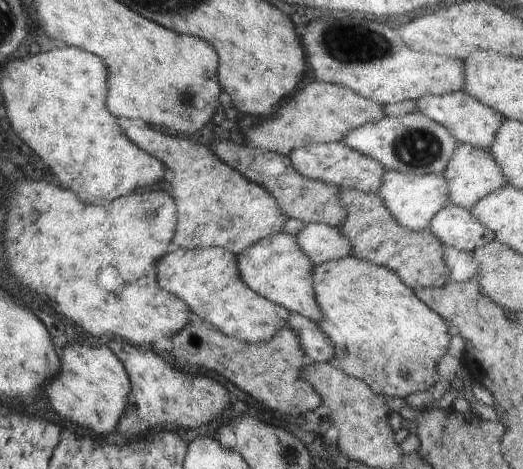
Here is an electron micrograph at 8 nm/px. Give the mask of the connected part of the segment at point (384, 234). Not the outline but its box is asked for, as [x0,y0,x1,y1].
[338,188,451,290]

